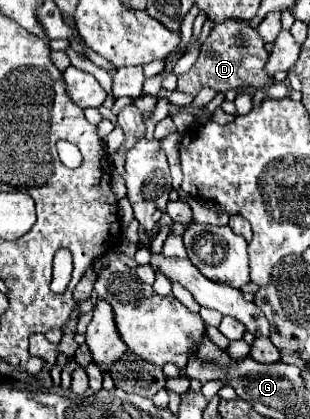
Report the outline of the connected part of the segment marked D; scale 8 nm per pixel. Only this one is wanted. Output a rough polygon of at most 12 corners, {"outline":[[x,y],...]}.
{"outline":[[235,18],[215,26],[177,90],[243,92],[273,82],[265,42]]}

